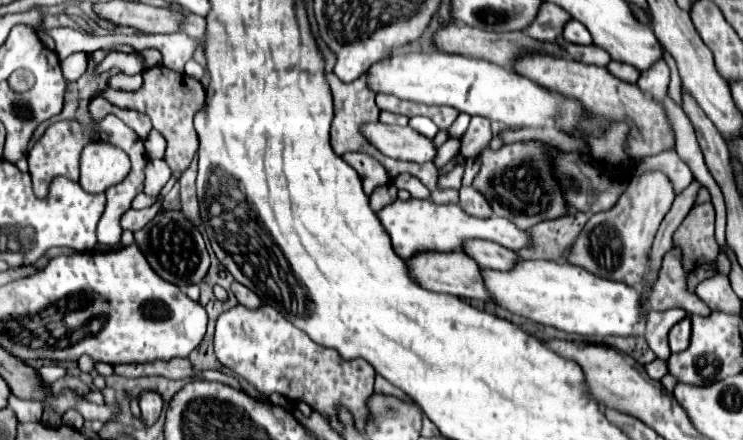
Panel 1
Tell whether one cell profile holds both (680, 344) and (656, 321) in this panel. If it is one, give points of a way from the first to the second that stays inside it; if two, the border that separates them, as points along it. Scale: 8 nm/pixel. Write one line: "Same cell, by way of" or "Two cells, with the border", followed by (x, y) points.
Two cells, with the border (672, 353), (668, 343), (669, 332), (675, 324), (678, 324), (688, 315)

